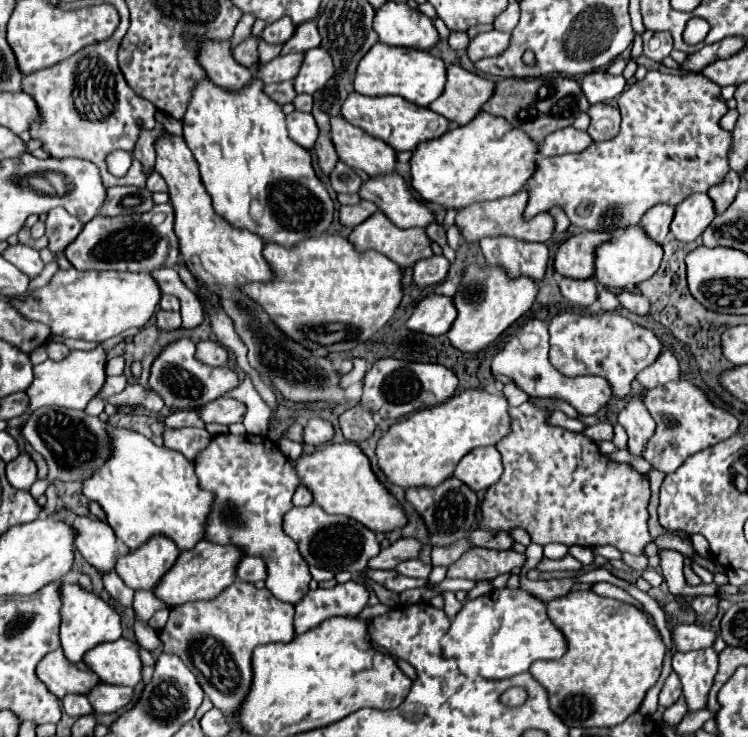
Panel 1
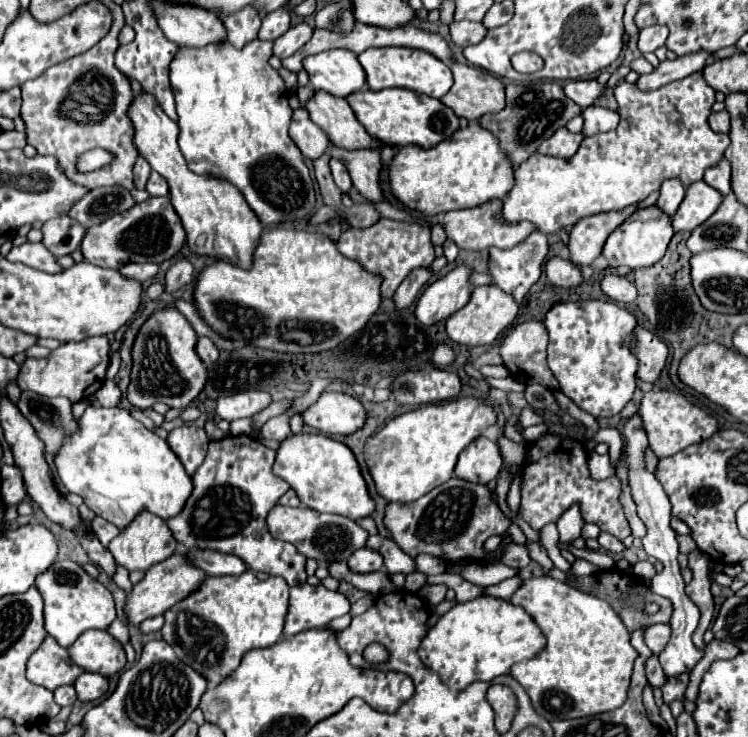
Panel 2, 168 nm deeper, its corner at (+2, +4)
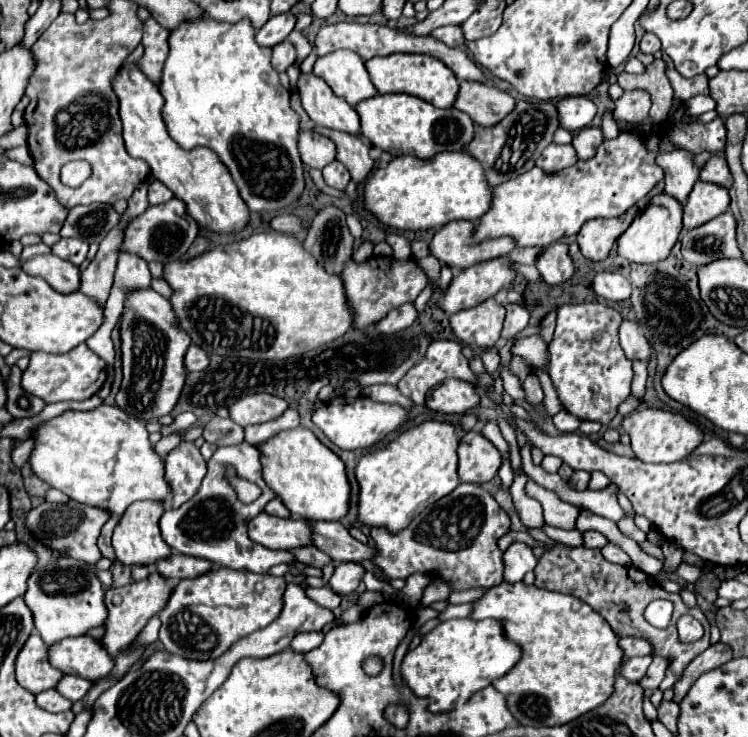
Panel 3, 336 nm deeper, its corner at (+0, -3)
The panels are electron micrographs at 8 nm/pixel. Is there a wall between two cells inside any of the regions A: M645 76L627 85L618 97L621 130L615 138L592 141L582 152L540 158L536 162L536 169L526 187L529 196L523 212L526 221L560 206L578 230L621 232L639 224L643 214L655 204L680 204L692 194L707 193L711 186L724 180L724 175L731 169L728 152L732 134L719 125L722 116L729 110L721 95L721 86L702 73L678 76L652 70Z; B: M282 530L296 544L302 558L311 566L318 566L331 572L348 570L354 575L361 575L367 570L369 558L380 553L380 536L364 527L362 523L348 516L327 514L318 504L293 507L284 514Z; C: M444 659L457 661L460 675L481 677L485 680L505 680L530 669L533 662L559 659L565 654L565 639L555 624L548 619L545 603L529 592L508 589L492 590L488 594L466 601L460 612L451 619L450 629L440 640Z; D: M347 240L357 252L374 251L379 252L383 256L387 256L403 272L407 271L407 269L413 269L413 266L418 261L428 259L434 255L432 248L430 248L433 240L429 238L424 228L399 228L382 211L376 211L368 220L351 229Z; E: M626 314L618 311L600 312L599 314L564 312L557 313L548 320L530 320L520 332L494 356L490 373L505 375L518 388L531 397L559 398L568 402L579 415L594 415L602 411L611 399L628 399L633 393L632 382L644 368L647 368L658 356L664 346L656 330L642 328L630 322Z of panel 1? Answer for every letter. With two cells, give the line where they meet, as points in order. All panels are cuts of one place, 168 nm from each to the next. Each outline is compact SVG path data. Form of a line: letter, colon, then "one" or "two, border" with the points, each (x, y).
A: one
B: one
C: one
D: one
E: two, border (548, 320), (549, 362), (565, 375), (599, 375), (607, 382), (612, 395)

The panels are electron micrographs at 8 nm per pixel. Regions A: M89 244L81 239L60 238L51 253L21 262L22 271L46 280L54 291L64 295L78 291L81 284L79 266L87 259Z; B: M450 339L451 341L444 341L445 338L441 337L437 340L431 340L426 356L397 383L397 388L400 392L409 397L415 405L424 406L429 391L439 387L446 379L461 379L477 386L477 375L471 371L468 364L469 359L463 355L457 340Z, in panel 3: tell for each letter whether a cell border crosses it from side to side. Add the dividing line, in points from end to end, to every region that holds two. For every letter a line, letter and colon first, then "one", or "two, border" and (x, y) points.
A: two, border (51, 252), (65, 260), (78, 266)
B: one

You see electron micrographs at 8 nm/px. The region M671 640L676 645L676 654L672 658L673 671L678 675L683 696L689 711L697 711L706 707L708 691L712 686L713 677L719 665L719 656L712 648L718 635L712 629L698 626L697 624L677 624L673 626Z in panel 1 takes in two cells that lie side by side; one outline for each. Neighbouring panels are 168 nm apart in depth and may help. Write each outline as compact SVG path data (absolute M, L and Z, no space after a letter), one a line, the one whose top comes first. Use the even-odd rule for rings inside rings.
M677 624L673 626L671 640L676 645L677 652L688 652L712 647L718 635L712 629L697 624Z
M708 647L688 652L676 652L672 658L673 671L678 675L689 711L706 707L708 691L719 665L719 656Z

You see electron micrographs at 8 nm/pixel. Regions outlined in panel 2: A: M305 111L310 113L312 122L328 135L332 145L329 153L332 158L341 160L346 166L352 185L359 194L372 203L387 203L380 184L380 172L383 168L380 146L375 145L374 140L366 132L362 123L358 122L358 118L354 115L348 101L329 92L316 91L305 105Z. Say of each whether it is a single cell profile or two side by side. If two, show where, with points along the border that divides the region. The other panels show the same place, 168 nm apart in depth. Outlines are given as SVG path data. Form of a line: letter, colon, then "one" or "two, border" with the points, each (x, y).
A: two, border (375, 145), (371, 148), (355, 148), (353, 150), (335, 145), (332, 146)

